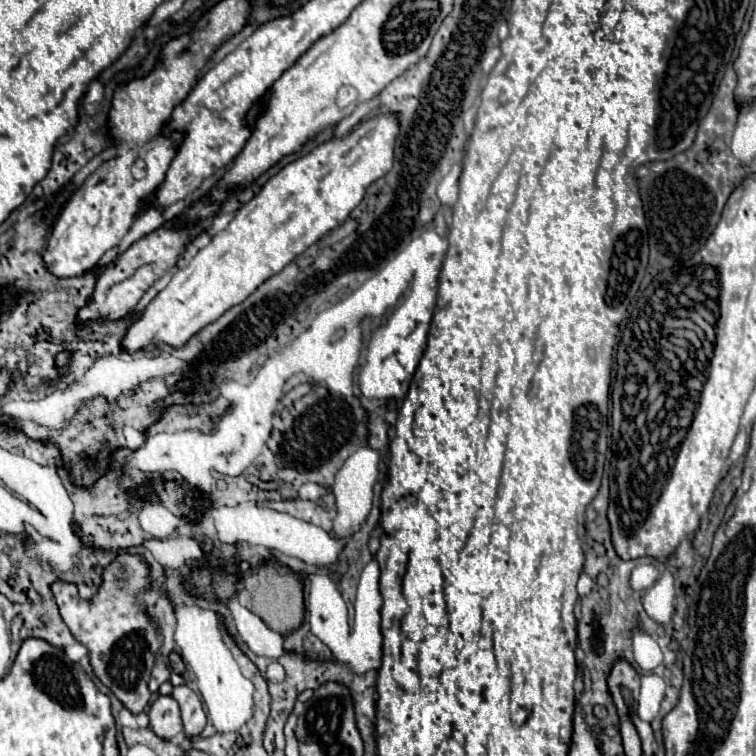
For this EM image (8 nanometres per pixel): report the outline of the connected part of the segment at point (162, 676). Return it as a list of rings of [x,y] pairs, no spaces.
[[[165,665],[155,667],[153,673],[151,673],[151,679],[149,679],[149,691],[151,691],[151,693],[159,691],[159,685],[165,683],[167,679],[169,679],[169,671],[167,671],[167,667],[165,667]]]

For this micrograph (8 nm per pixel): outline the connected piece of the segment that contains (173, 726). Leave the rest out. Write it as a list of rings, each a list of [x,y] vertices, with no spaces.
[[[159,695],[157,701],[151,705],[149,719],[151,719],[153,733],[165,741],[173,741],[183,733],[179,705],[175,703],[173,697]]]

